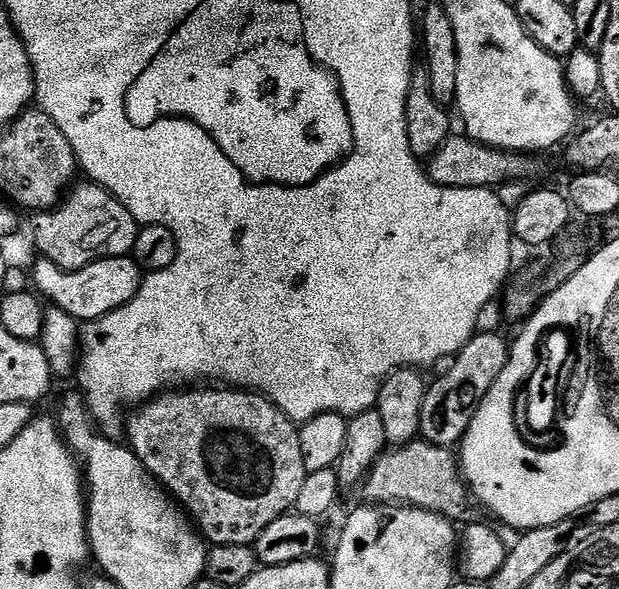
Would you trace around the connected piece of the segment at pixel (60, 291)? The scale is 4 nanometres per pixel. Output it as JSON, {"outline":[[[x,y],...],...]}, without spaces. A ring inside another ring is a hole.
{"outline":[[[131,256],[98,260],[76,272],[64,272],[53,262],[42,258],[36,261],[34,291],[44,301],[61,308],[78,322],[100,320],[105,314],[128,304],[143,285],[145,275],[138,262]]]}

